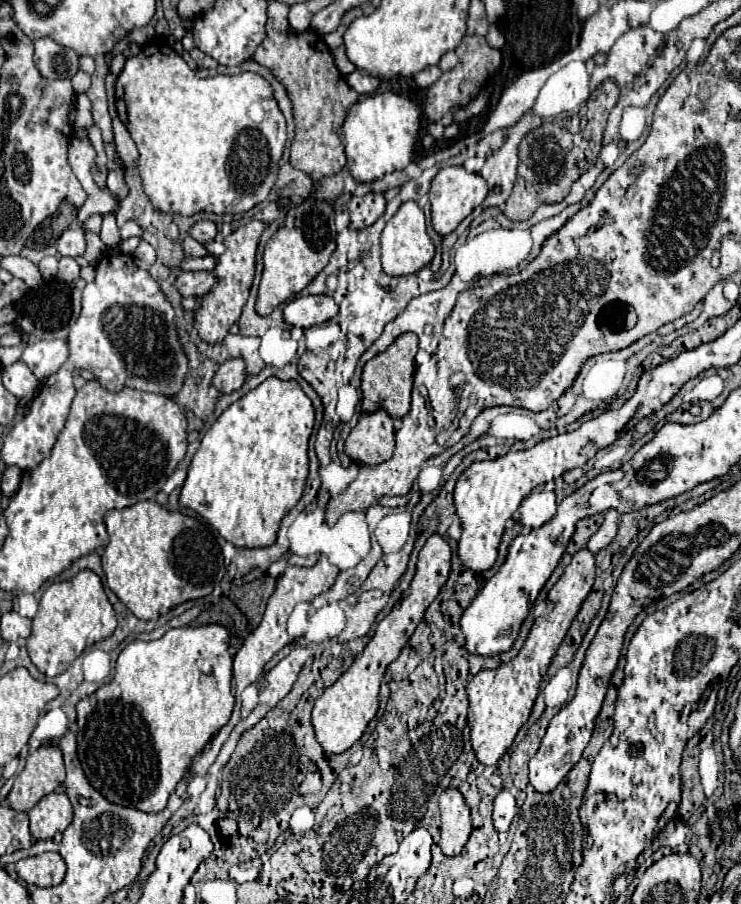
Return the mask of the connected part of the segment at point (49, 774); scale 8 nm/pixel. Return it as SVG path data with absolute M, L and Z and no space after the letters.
M43 745L37 751L29 753L25 769L15 777L7 803L11 809L27 813L45 795L55 793L63 783L63 779L65 779L65 767L59 747Z

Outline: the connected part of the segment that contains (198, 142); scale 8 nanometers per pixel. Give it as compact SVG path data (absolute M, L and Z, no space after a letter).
M151 43L147 47L143 47L143 51L131 59L127 59L121 75L117 77L117 85L115 91L123 91L123 97L119 99L117 111L119 111L119 119L123 121L123 125L127 127L127 131L131 133L131 139L137 145L139 151L139 177L143 183L143 191L149 197L153 209L161 211L161 213L171 213L171 215L183 215L183 217L191 217L199 211L207 211L207 213L215 213L215 215L231 215L231 213L243 213L253 209L255 205L263 203L269 195L269 191L273 189L275 181L277 181L277 171L279 171L279 159L283 153L283 145L285 145L285 117L281 115L275 99L273 99L273 89L271 85L255 75L255 73L239 73L239 75L215 75L209 79L201 79L197 77L197 73L185 63L185 59L173 51L173 47L169 47L167 43Z

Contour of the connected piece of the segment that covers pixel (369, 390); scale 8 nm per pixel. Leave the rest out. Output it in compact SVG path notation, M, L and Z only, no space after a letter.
M403 333L395 339L395 343L389 345L387 351L379 353L371 361L367 361L361 377L361 411L363 413L375 413L379 409L387 411L393 419L403 419L409 413L411 407L411 387L413 387L413 369L415 369L415 353L417 353L419 341L415 333Z

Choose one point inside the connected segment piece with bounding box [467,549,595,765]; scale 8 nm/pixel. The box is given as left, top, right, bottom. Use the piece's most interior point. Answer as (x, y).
(500, 702)

